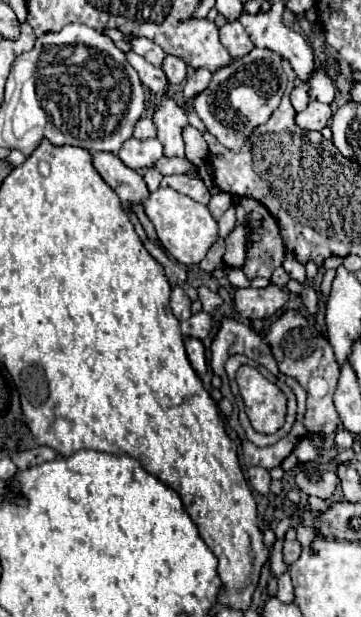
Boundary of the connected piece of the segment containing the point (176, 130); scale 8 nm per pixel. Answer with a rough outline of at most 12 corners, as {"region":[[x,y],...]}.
{"region":[[164,98],[154,112],[166,156],[184,156],[184,110]]}

